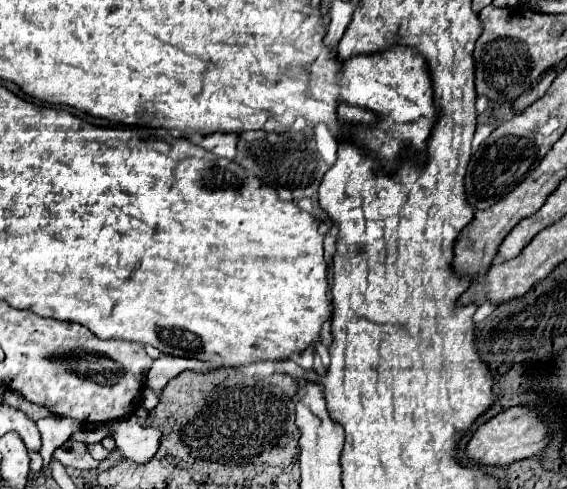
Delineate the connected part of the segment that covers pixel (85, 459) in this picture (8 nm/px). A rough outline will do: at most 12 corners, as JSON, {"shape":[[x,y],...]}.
{"shape":[[66,441],[54,451],[64,467],[96,469],[84,443]]}

